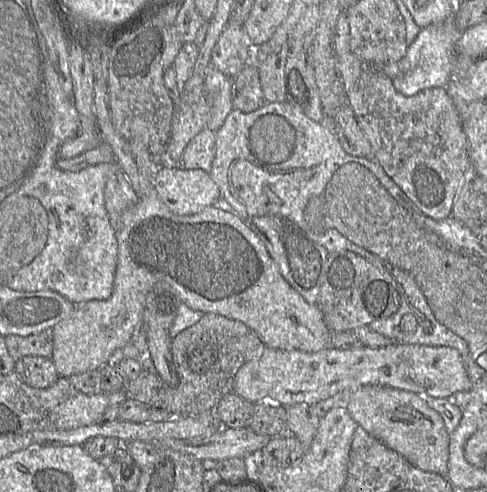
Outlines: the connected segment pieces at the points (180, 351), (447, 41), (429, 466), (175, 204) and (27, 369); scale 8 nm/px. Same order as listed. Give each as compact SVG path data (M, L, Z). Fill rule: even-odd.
M205 313L196 324L171 340L172 359L179 377L178 385L171 387L157 374L142 370L135 379L127 382L127 397L166 410L171 415L207 418L220 399L232 392L233 379L238 370L259 356L265 347L260 337L243 322Z
M455 12L446 21L421 29L416 39L408 45L406 55L399 61L401 74L392 79L395 89L404 96L413 96L429 88L446 88L453 73L455 45L462 35L455 25Z
M364 385L344 396L352 419L371 436L406 458L415 467L446 476L450 434L441 415L419 394L381 385Z
M161 167L155 188L161 201L175 214L193 215L221 199L218 185L210 174L183 167Z
M25 356L16 361L14 372L26 385L46 389L59 379L58 372L51 358Z

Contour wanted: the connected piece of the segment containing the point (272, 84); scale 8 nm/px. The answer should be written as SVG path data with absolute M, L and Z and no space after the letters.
M283 45L279 52L273 52L258 64L258 72L266 102L285 102L285 65L289 45Z

